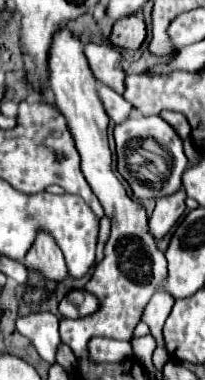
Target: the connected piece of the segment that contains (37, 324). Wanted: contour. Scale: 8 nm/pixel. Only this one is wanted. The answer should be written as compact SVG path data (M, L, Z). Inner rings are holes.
M34 312L30 316L16 320L16 330L26 336L38 350L38 354L54 364L54 354L58 346L58 318L50 312Z

